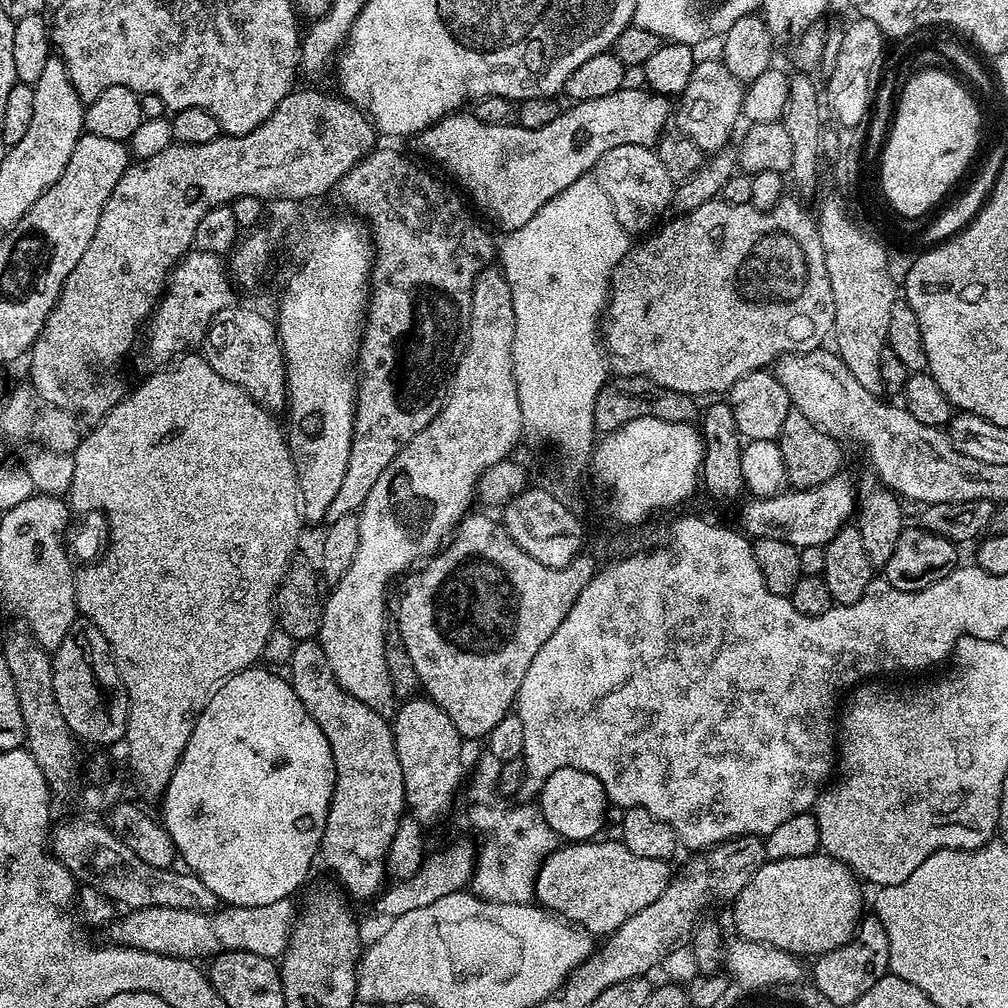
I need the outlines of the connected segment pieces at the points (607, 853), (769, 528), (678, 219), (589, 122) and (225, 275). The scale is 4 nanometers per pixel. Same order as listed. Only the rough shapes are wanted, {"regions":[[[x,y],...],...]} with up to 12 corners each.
{"regions":[[[619,839],[568,842],[536,876],[539,907],[596,938],[674,876]],[[836,475],[748,498],[743,531],[799,549],[829,544],[857,489]],[[717,198],[633,243],[602,344],[700,398],[821,347],[816,220]],[[643,87],[546,126],[464,110],[420,148],[504,230],[616,146],[655,145],[669,97]],[[189,250],[146,328],[152,370],[199,349],[233,307],[221,257]]]}

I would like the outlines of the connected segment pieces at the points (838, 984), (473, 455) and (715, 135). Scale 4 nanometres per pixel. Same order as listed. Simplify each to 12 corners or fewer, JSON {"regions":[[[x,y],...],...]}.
{"regions":[[[868,914],[815,957],[811,983],[851,1006],[889,975],[890,938]],[[503,271],[442,410],[382,470],[318,639],[395,717],[388,583],[440,551],[524,432]],[[701,59],[674,124],[705,154],[725,147],[744,110],[742,81]]]}

